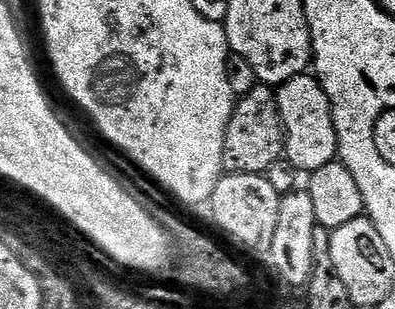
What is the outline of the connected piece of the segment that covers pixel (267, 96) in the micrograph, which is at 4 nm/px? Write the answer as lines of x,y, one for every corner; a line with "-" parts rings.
259,85
251,89
249,95
236,100
223,141
223,168
231,175
264,175
271,165
282,159
284,153
285,129
281,126
276,90
268,85

